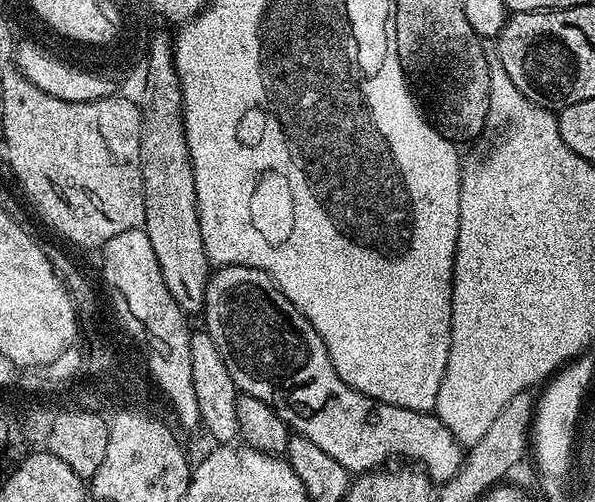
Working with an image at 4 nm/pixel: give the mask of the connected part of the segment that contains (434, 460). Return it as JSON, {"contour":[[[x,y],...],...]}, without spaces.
{"contour":[[[239,265],[221,266],[221,268],[211,276],[210,284],[206,287],[206,300],[204,302],[204,318],[205,317],[205,332],[209,333],[211,339],[213,339],[219,349],[221,349],[222,356],[233,362],[235,366],[238,364],[239,367],[242,368],[243,375],[250,380],[244,383],[241,382],[241,392],[245,394],[245,396],[262,400],[268,407],[274,409],[295,434],[312,439],[312,443],[316,443],[316,447],[320,447],[320,449],[328,455],[332,455],[332,459],[336,459],[336,463],[340,463],[350,474],[361,475],[371,471],[381,470],[387,463],[393,462],[390,461],[393,457],[407,457],[407,459],[410,460],[407,462],[417,463],[424,470],[426,476],[430,478],[431,482],[434,483],[450,481],[462,469],[464,464],[464,446],[462,442],[454,437],[448,427],[444,427],[444,423],[433,412],[420,409],[405,409],[403,405],[397,403],[377,401],[373,395],[360,393],[355,386],[344,383],[344,379],[338,374],[336,367],[332,363],[330,352],[326,346],[326,340],[318,334],[316,327],[312,327],[312,323],[288,299],[288,295],[284,295],[282,288],[264,271],[253,269],[252,267],[240,267]]]}

